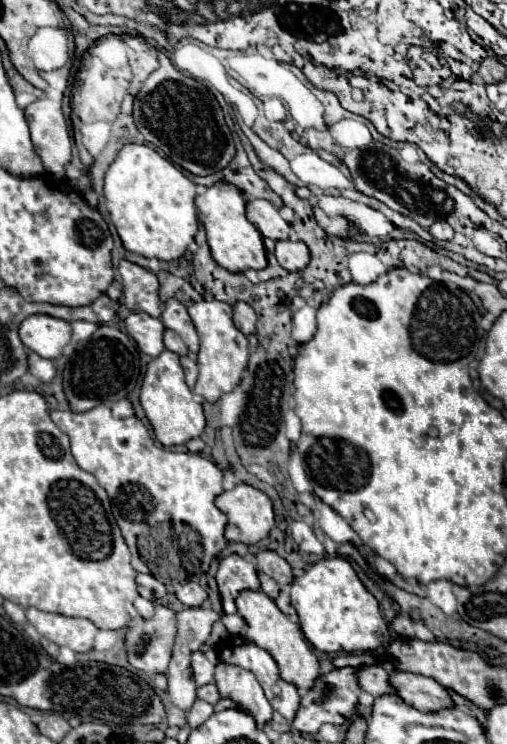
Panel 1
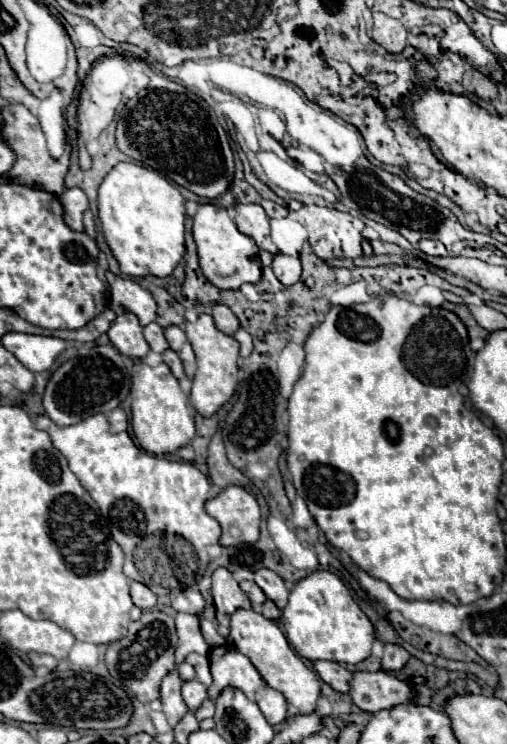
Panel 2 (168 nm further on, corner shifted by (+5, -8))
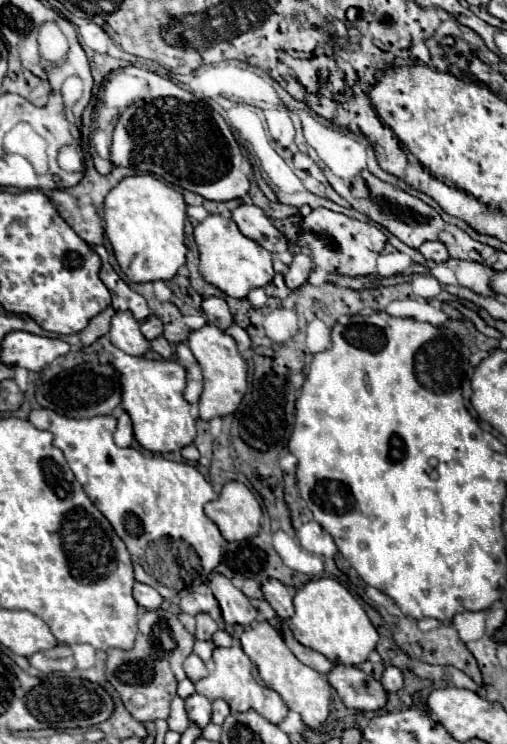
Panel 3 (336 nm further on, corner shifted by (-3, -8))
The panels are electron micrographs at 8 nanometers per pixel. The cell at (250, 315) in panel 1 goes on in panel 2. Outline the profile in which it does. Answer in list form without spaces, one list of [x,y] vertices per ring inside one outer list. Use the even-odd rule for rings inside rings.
[[[216,305],[216,307],[212,307],[212,319],[214,319],[216,327],[218,327],[220,331],[224,331],[226,335],[234,335],[236,329],[240,327],[236,315],[234,315],[226,305]]]

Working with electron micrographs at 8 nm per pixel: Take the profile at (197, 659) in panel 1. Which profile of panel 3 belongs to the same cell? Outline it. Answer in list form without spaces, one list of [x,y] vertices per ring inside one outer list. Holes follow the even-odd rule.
[[[194,693],[186,699],[186,711],[190,721],[198,723],[200,727],[206,727],[210,723],[210,715],[212,715],[212,703],[208,701],[208,697]]]

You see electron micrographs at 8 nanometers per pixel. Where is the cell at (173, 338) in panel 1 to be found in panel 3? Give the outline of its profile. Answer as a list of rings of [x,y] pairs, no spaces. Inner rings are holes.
[[[150,315],[144,323],[142,323],[142,335],[148,339],[148,341],[154,341],[162,335],[164,327],[162,327],[162,321],[156,317],[156,315]]]

